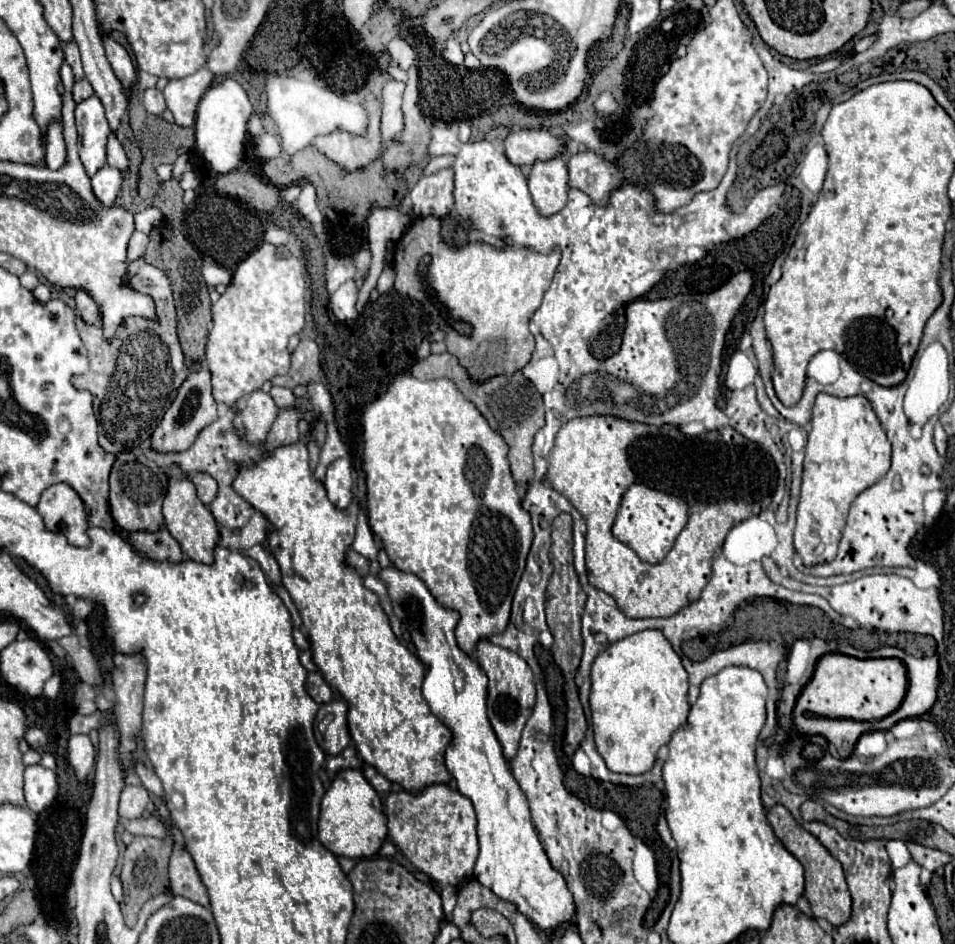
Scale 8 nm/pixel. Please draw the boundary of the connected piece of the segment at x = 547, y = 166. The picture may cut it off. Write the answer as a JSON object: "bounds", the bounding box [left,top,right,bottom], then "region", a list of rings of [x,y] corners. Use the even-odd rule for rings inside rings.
{"bounds":[528,157,568,217],"region":[[[564,157],[536,161],[528,177],[528,189],[534,207],[544,217],[562,211],[568,201],[568,169]]]}

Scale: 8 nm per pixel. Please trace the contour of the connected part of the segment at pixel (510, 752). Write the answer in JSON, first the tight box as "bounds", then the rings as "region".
{"bounds":[476,641,536,761],"region":[[[480,641],[476,645],[476,659],[480,661],[480,669],[488,675],[488,719],[490,725],[504,749],[506,761],[514,759],[514,753],[518,753],[520,735],[526,725],[526,721],[532,715],[534,703],[536,703],[536,689],[534,689],[534,677],[526,661],[498,645],[492,645],[490,641]]]}

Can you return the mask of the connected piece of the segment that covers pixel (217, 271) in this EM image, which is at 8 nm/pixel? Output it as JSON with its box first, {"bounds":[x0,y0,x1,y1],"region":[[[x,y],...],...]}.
{"bounds":[202,265,230,287],"region":[[[202,265],[202,277],[208,287],[214,287],[218,283],[224,283],[224,285],[230,283],[230,273],[226,273],[220,265]]]}

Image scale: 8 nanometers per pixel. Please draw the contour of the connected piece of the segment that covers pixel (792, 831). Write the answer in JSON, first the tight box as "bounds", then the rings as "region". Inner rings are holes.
{"bounds":[768,805,852,927],"region":[[[774,805],[768,809],[768,823],[772,825],[772,829],[774,829],[776,837],[782,841],[782,845],[804,865],[804,871],[806,871],[804,897],[808,899],[808,903],[814,911],[814,917],[828,921],[832,927],[838,927],[838,925],[844,925],[846,921],[850,921],[852,900],[840,861],[836,857],[832,857],[830,851],[812,833],[802,829],[802,825],[798,825],[794,821],[794,817],[790,815],[790,811],[784,805]]]}

